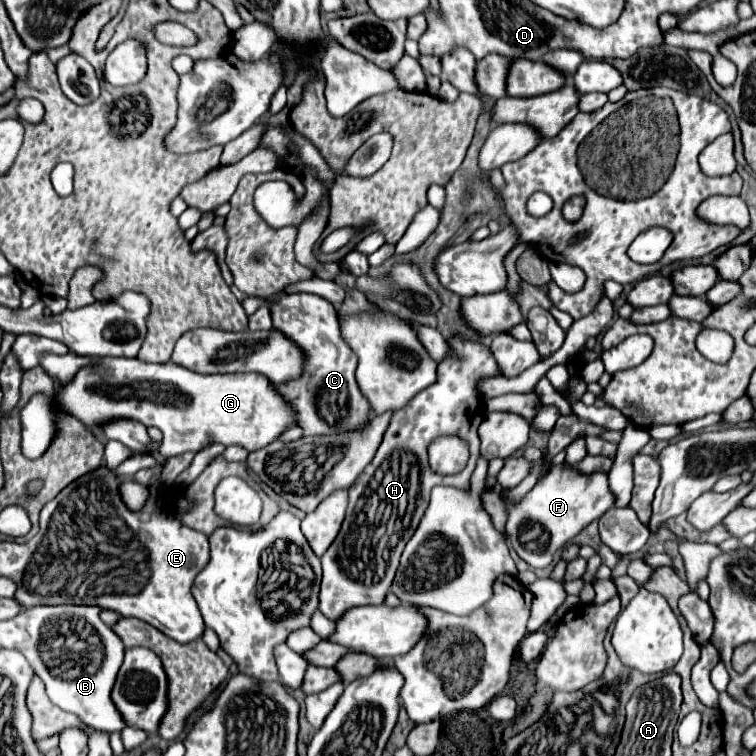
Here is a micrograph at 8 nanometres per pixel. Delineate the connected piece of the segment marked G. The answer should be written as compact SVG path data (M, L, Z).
M101 358L95 364L83 366L71 382L59 384L51 396L33 394L21 408L21 452L25 454L25 458L35 460L45 454L45 450L57 436L59 412L77 418L89 432L95 432L103 424L121 418L139 420L143 426L155 426L163 432L159 454L165 458L183 452L199 452L209 442L221 442L225 446L235 444L243 446L247 452L253 452L277 440L285 428L293 426L295 418L289 404L275 392L275 386L271 382L265 382L265 378L261 378L261 374L193 374L191 370L185 370L183 366L177 366L173 362L149 364L141 362L139 358Z

